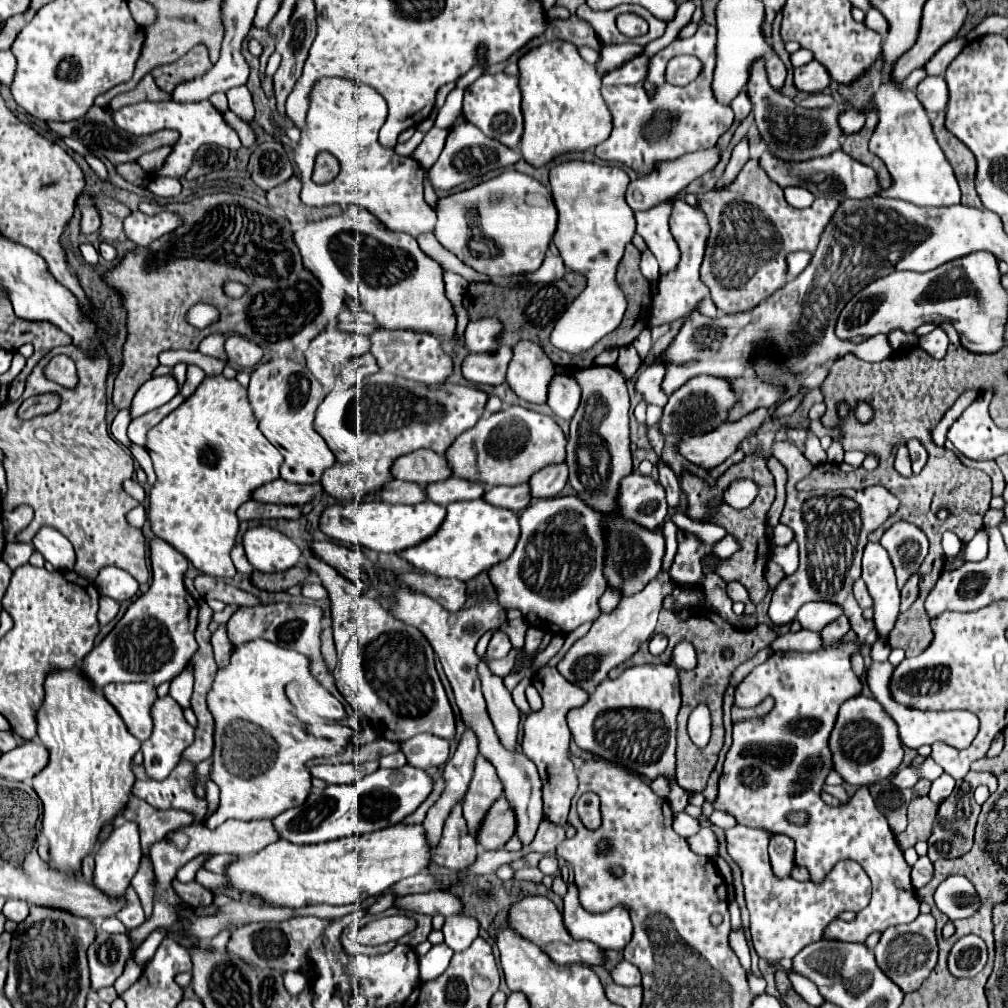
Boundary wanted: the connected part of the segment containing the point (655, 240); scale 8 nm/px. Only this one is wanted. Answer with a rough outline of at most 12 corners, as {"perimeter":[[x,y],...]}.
{"perimeter":[[673,198],[635,212],[637,234],[673,270],[679,248],[667,224]]}

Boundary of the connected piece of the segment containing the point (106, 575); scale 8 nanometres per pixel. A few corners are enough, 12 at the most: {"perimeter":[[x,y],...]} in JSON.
{"perimeter":[[103,568],[95,584],[117,602],[139,592],[137,580],[119,568]]}

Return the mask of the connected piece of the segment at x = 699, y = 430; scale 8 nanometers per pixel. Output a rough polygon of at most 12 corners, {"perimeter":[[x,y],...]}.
{"perimeter":[[695,376],[663,408],[663,436],[689,440],[725,424],[741,396]]}

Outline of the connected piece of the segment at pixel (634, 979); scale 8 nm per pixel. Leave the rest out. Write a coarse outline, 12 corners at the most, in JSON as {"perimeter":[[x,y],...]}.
{"perimeter":[[621,960],[611,978],[615,984],[641,984],[639,970]]}

